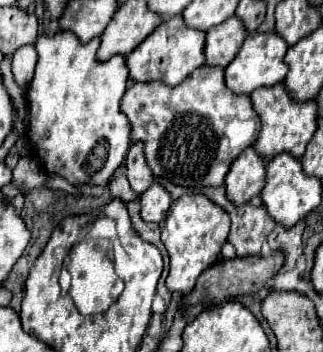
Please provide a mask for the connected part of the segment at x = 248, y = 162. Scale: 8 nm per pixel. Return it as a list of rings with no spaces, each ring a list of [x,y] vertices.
[[[249,146],[235,158],[225,178],[225,194],[235,204],[259,196],[265,186],[265,160]]]

